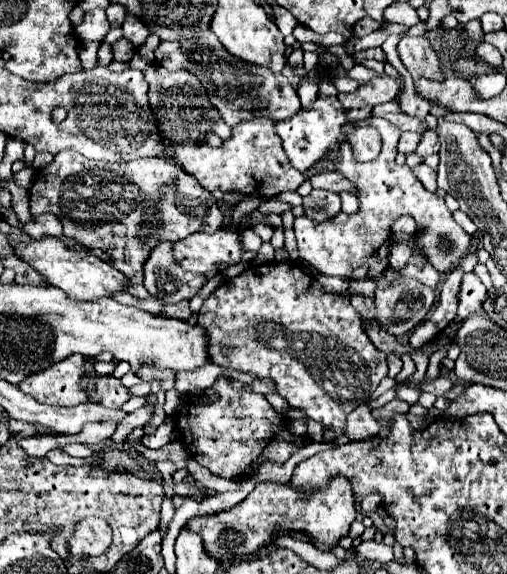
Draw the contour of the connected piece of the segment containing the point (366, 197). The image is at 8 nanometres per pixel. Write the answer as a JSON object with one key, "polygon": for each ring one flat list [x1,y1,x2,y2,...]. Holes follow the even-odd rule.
{"polygon":[[368,118,368,124,378,128,382,134,382,152,376,160,362,164,348,154,350,146,344,142,338,148,338,158,336,158,336,170,344,174,346,178,352,178,352,182,358,186,360,194,360,210,356,214,344,214,340,212,332,220,324,224,316,224,306,216,300,216,294,220,294,232,300,248,300,258,306,260,310,266,314,266,322,274,330,276,342,276,342,278,376,278,380,272,386,270,388,266,388,254,390,254,390,226,394,224,396,218,402,214,410,214,416,224,426,224,428,232,422,234,420,242,416,244,416,250,424,252,432,266,440,272,446,274,450,268,454,268,460,258,468,252,470,248,470,236,454,222,452,212,448,210,444,198,424,190,420,180,414,176,414,172,406,166,398,166,394,162,396,158,396,144,400,138,400,128,390,124,384,118],[446,242,448,250,440,250,440,244]]}

